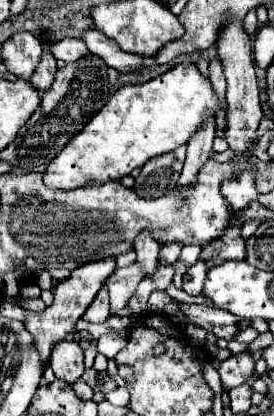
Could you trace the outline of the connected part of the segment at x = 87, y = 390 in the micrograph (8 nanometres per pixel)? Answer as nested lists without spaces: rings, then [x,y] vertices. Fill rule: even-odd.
[[[78,378],[76,380],[76,384],[72,384],[72,390],[74,390],[74,394],[78,396],[78,398],[82,398],[82,400],[90,400],[92,398],[92,388],[82,380],[82,378]]]

